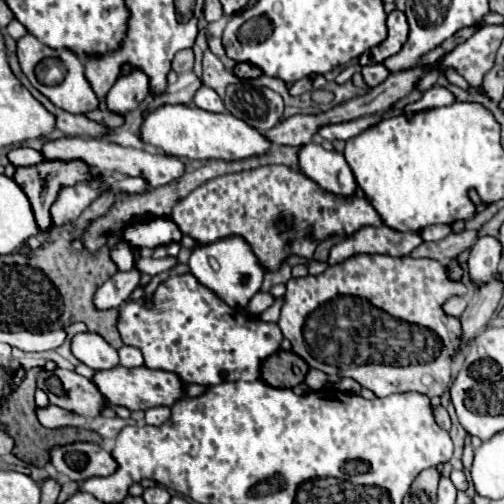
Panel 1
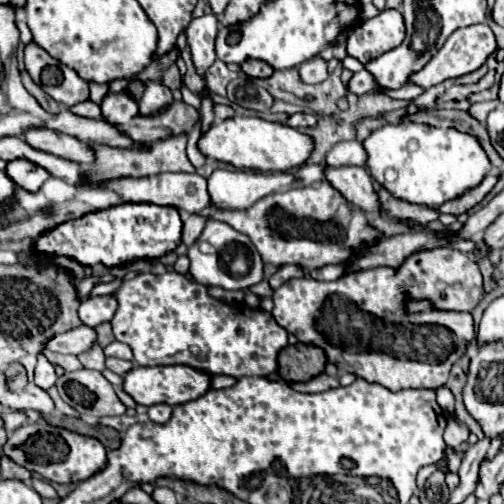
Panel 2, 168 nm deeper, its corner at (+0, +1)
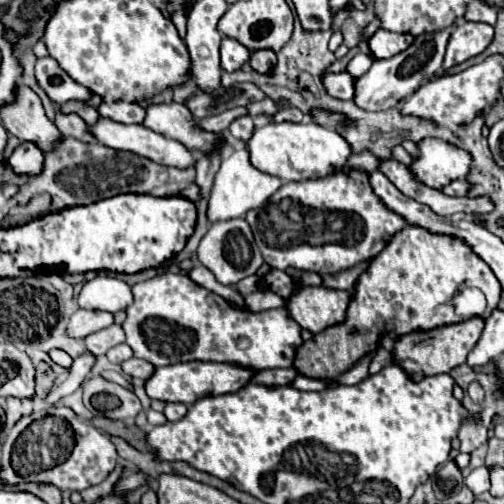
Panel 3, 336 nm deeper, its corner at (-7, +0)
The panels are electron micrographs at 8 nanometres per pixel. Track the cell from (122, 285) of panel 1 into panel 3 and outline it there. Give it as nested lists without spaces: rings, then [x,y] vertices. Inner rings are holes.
[[[77,309],[67,325],[67,335],[75,339],[83,339],[89,333],[95,333],[99,329],[105,329],[113,325],[113,315],[107,315],[107,311],[83,311]]]

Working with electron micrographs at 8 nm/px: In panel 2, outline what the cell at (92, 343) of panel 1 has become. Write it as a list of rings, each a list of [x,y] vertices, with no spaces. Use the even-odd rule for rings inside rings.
[[[106,358],[106,368],[110,368],[112,372],[124,376],[128,370],[134,368],[132,360],[120,360],[120,358]]]

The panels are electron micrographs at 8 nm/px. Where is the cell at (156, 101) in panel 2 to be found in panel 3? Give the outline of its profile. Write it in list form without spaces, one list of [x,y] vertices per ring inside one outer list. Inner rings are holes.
[[[173,101],[173,103],[149,105],[143,125],[153,129],[155,133],[177,139],[189,149],[199,149],[201,153],[207,153],[215,147],[215,135],[195,127],[189,109],[183,103]]]

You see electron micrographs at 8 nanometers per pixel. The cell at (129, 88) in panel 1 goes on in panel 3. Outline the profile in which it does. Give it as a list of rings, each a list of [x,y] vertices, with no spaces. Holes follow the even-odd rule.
[[[115,101],[115,103],[101,103],[99,107],[101,117],[109,117],[117,123],[143,123],[145,109],[139,103]]]

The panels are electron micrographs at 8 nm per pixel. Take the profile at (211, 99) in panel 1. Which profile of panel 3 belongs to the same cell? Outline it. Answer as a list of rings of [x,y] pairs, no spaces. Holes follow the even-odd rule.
[[[243,115],[243,117],[239,117],[239,119],[235,119],[233,123],[231,123],[231,127],[229,127],[229,133],[233,135],[233,137],[237,137],[237,139],[249,139],[251,137],[251,133],[253,133],[253,119],[249,117],[249,115]]]

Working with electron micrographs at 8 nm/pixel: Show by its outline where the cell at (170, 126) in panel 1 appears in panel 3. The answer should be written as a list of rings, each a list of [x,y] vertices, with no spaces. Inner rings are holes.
[[[267,123],[263,127],[255,127],[245,145],[249,151],[249,161],[255,169],[275,175],[283,181],[303,181],[331,175],[341,171],[351,155],[347,141],[337,131],[317,123]]]

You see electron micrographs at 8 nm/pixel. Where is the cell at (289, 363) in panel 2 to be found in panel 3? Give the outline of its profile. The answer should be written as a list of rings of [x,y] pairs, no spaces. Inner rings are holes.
[[[407,225],[403,231],[395,233],[393,241],[377,257],[371,259],[369,269],[355,283],[357,293],[349,303],[347,321],[305,341],[295,353],[293,367],[305,377],[333,381],[365,353],[375,349],[377,337],[383,331],[397,331],[397,335],[403,335],[415,329],[427,331],[439,325],[459,323],[463,317],[453,311],[449,297],[467,287],[483,291],[487,297],[487,311],[483,317],[489,317],[501,295],[501,283],[497,283],[489,265],[455,237],[433,235],[421,227]]]

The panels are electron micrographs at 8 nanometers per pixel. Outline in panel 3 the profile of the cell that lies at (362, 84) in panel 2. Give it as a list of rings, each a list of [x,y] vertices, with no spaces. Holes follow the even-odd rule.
[[[329,73],[323,77],[323,83],[331,97],[353,99],[353,95],[355,95],[355,77],[347,75],[347,73]]]

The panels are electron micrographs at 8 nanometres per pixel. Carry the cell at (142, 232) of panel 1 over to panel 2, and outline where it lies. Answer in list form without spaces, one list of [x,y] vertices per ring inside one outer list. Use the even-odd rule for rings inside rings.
[[[124,202],[106,210],[84,214],[82,218],[68,220],[54,230],[42,232],[34,242],[34,250],[40,256],[68,256],[82,266],[102,264],[106,268],[116,268],[128,266],[136,258],[156,260],[164,256],[180,244],[180,236],[182,220],[178,208],[148,202]]]

